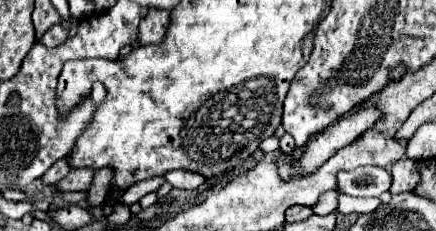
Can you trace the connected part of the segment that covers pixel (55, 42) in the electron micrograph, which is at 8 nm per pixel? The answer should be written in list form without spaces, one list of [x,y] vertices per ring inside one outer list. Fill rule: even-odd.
[[[58,24],[58,26],[52,26],[48,34],[42,36],[42,44],[44,44],[46,48],[56,48],[56,46],[64,44],[66,38],[68,38],[68,30],[66,30],[62,24]]]

